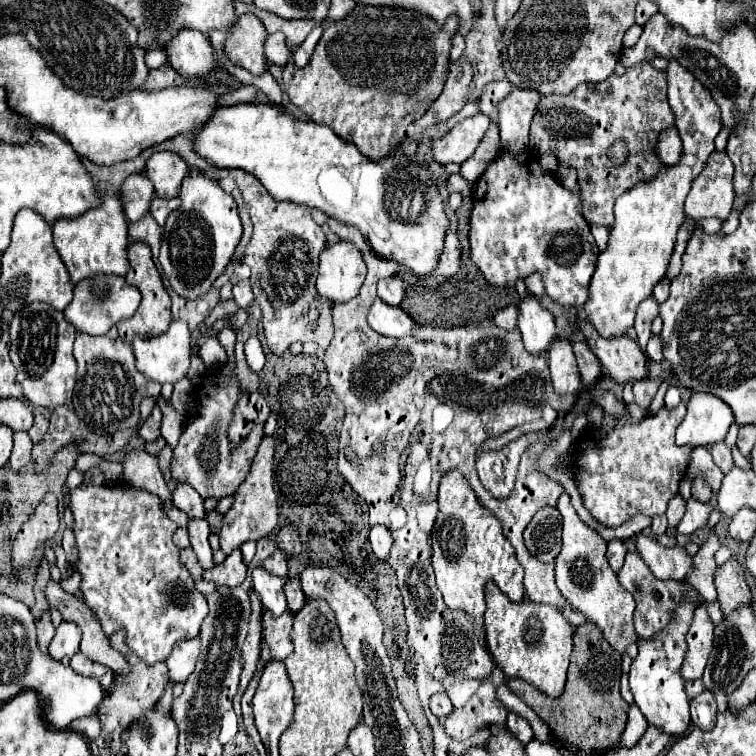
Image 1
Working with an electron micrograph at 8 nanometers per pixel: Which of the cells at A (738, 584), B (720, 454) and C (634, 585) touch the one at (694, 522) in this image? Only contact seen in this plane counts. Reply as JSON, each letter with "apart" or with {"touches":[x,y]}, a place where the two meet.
{"A":"apart","B":"apart","C":"apart"}

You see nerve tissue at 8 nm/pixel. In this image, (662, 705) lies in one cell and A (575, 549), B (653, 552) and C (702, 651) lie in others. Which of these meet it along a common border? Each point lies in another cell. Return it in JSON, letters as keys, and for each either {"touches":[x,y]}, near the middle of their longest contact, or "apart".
{"A":{"touches":[637,648]},"B":"apart","C":{"touches":[686,647]}}

